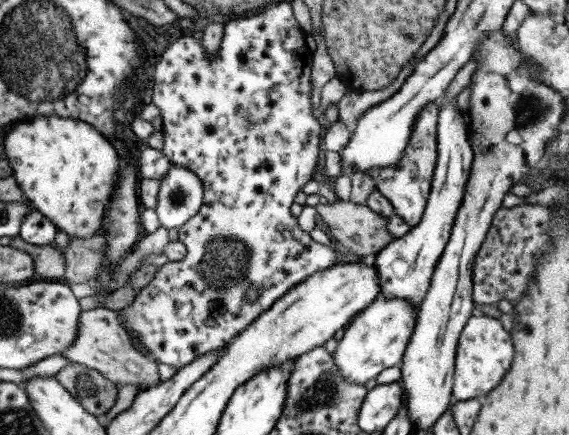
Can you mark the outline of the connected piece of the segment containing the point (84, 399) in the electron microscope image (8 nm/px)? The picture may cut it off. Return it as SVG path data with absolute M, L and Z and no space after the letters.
M68 362L55 376L89 414L100 419L117 400L118 385L84 364Z

